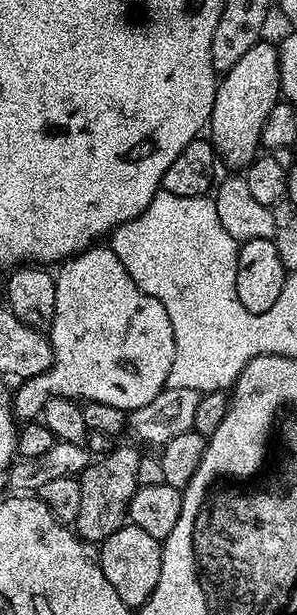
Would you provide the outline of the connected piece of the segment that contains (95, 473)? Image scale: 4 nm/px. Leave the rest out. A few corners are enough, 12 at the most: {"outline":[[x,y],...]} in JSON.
{"outline":[[118,444],[78,481],[73,524],[100,543],[126,522],[142,456]]}

